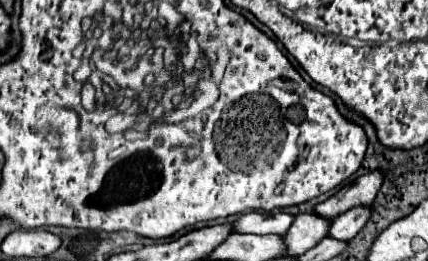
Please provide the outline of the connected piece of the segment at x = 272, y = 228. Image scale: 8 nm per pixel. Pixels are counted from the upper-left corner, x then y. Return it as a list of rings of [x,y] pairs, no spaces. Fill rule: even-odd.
[[[245,213],[241,215],[231,231],[243,235],[285,235],[289,225],[293,223],[293,215],[289,213]]]

